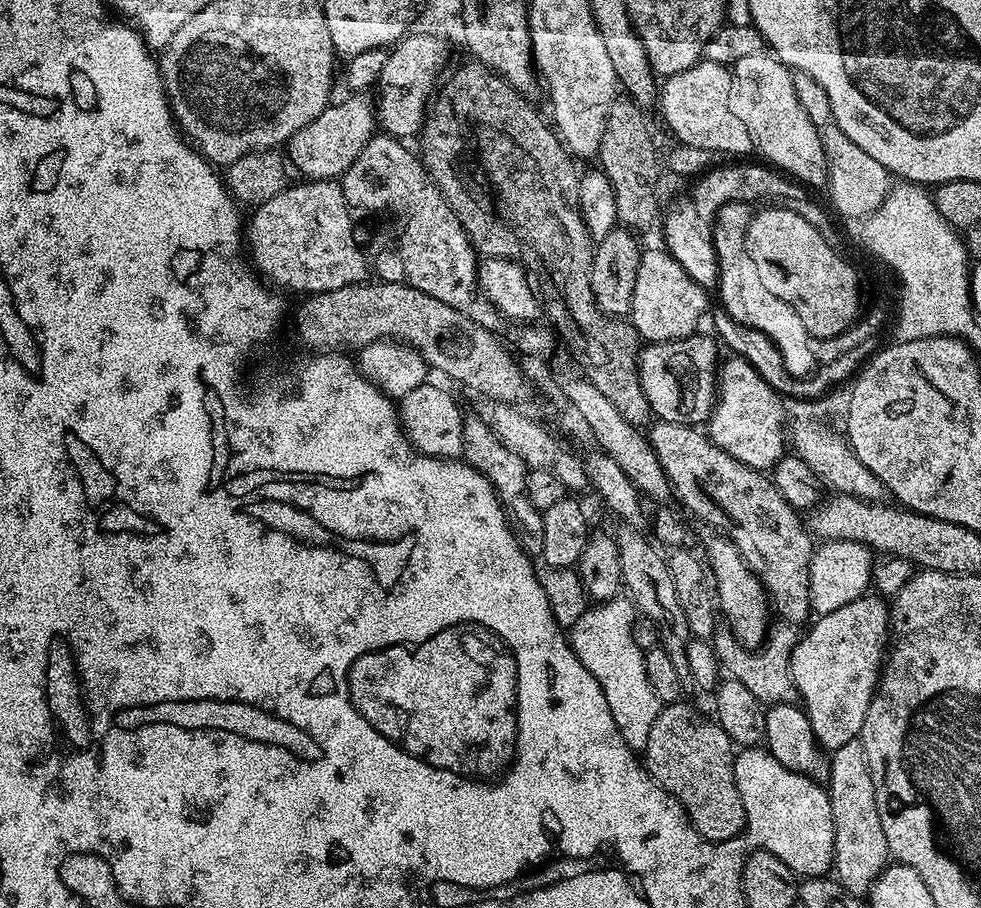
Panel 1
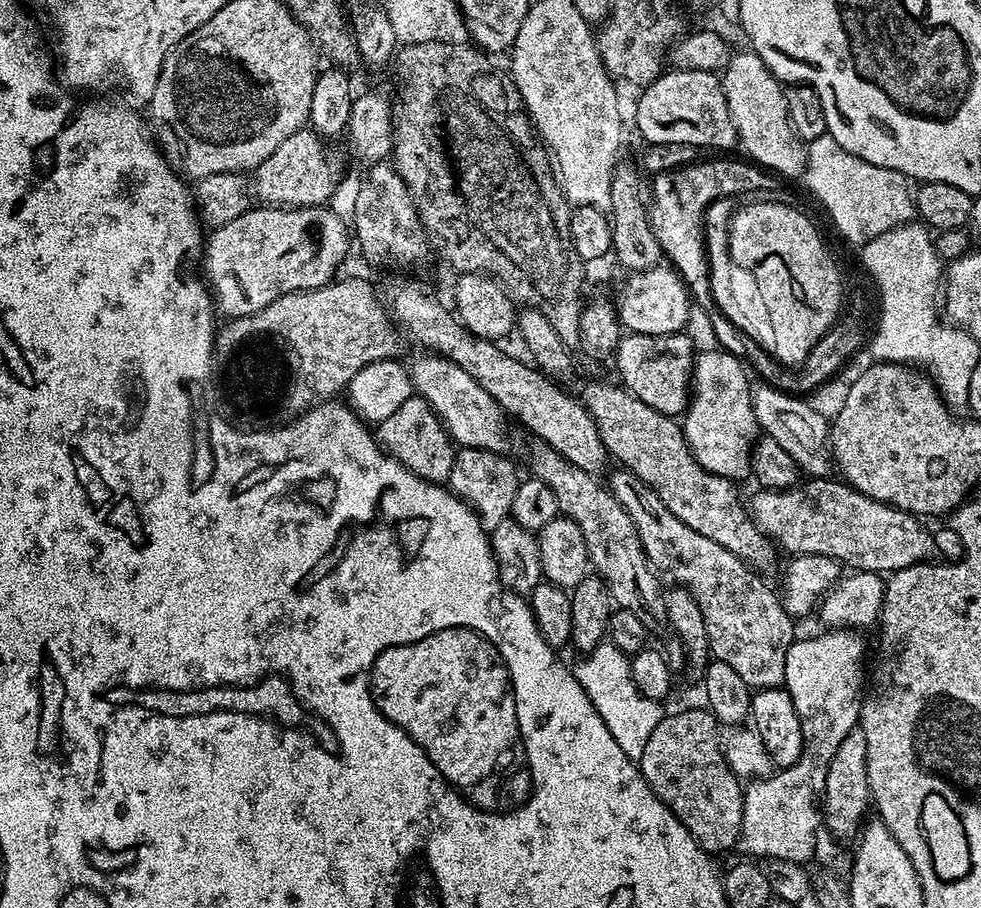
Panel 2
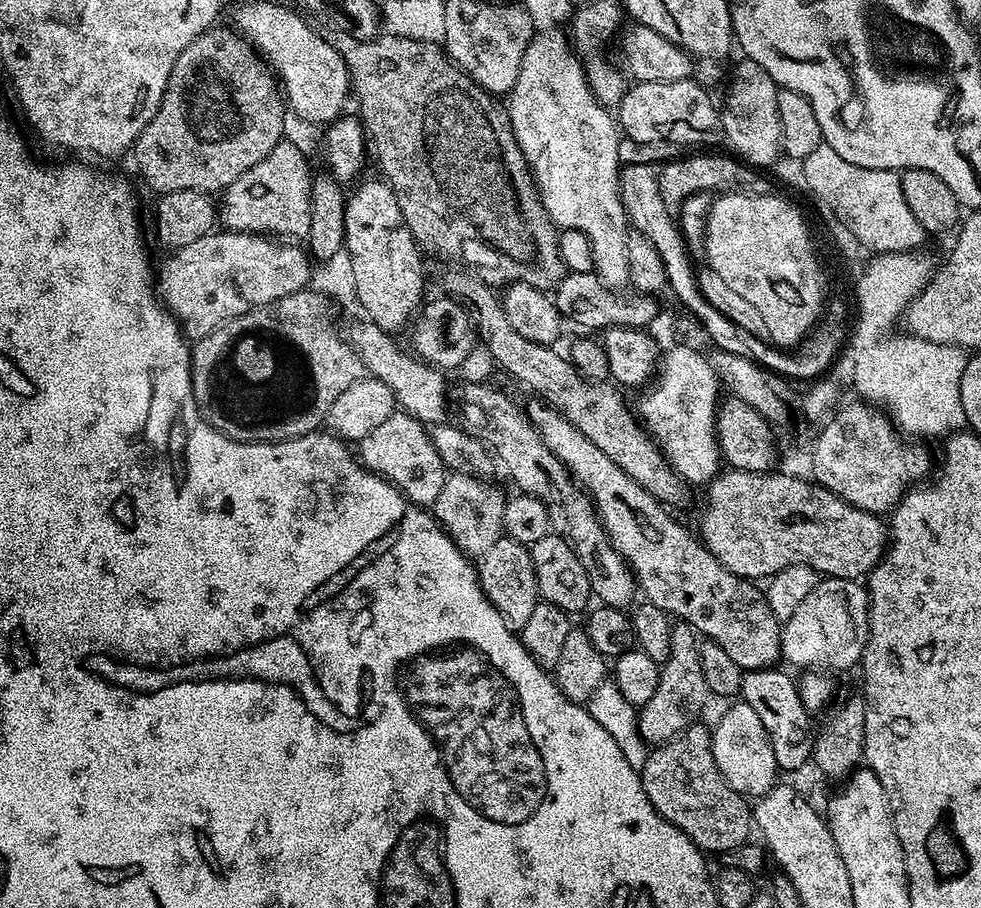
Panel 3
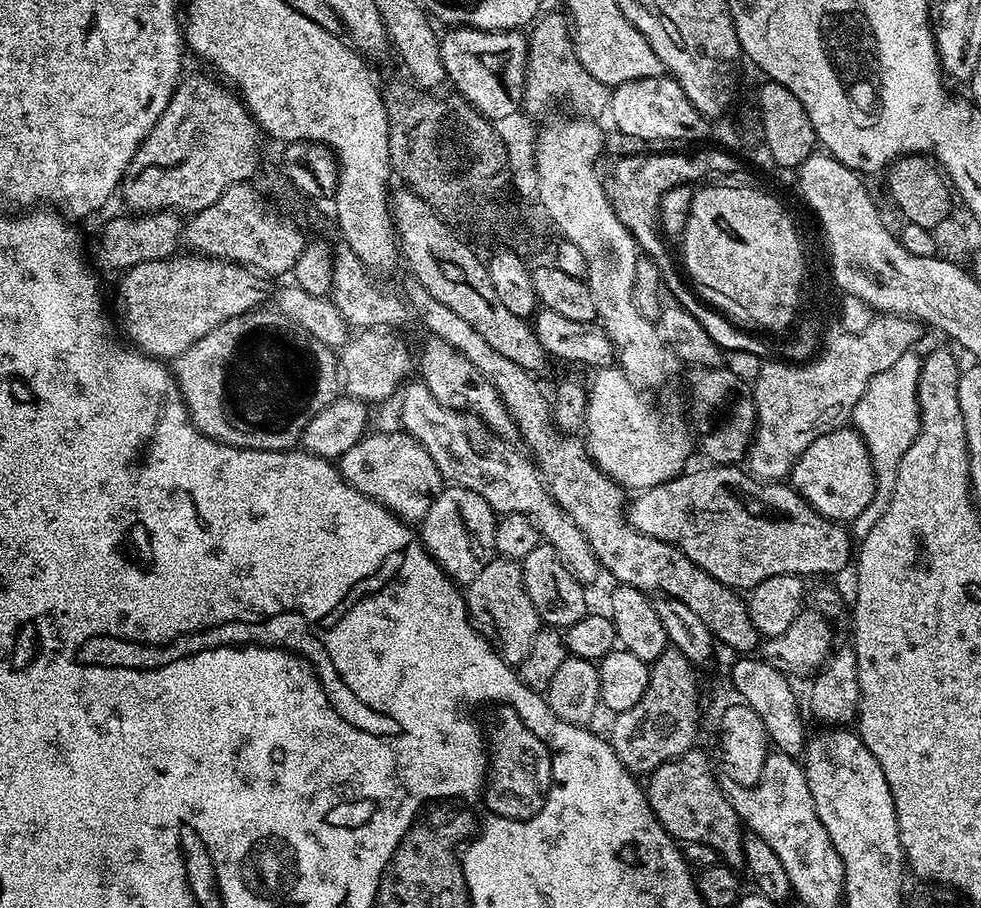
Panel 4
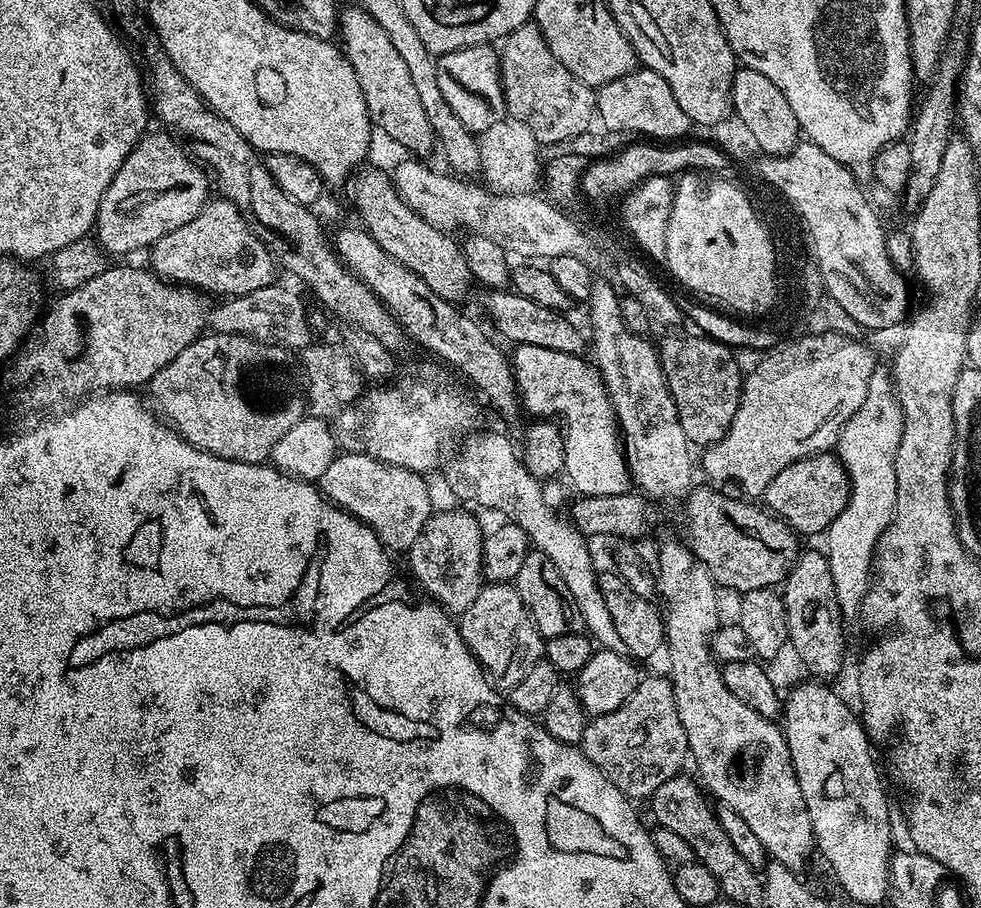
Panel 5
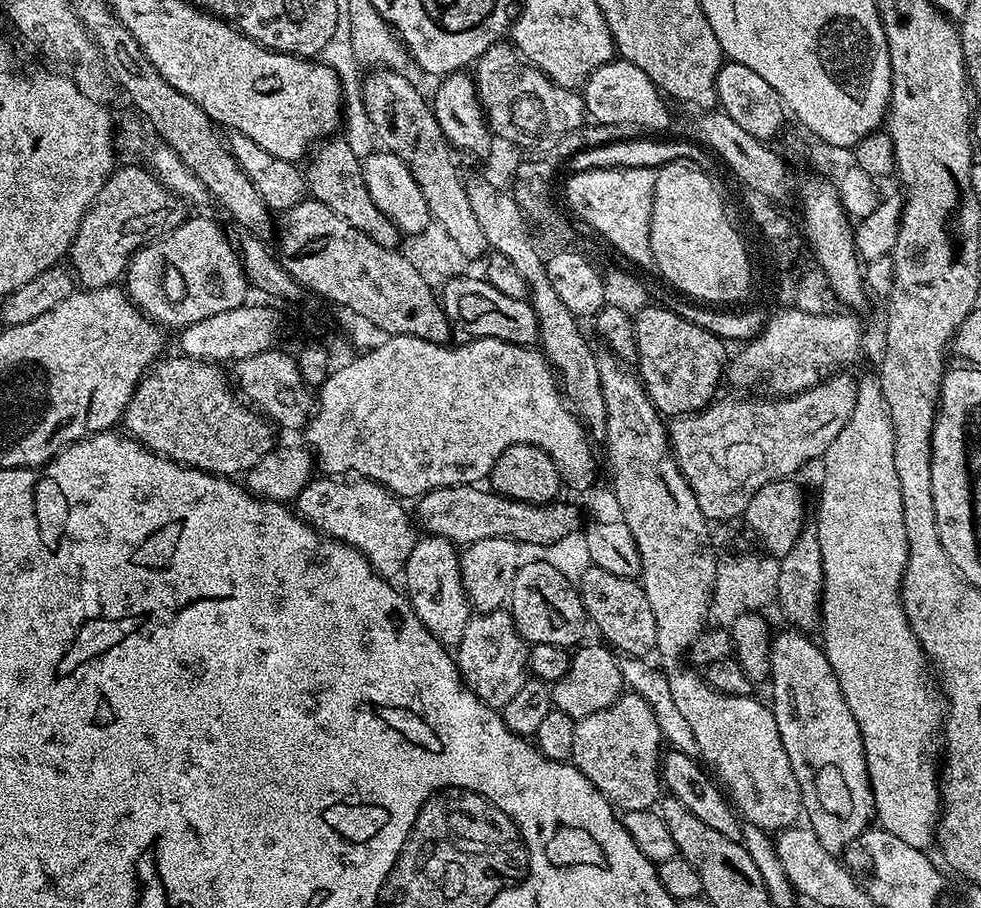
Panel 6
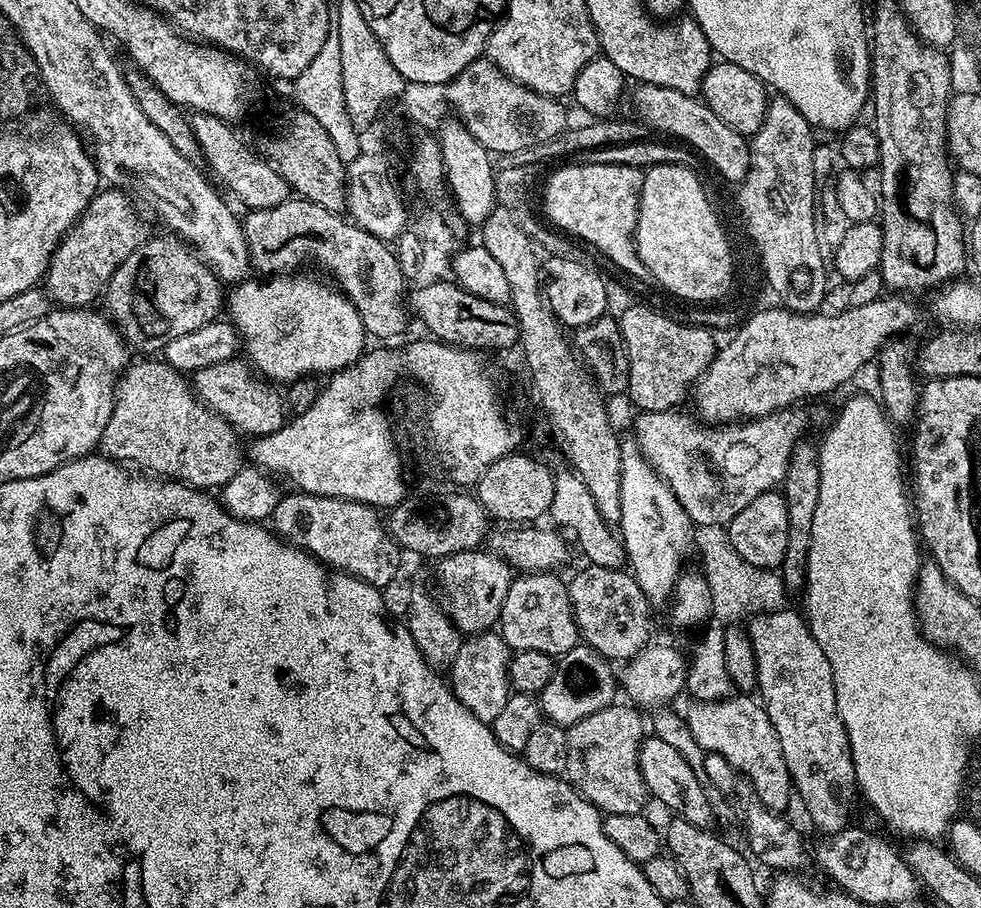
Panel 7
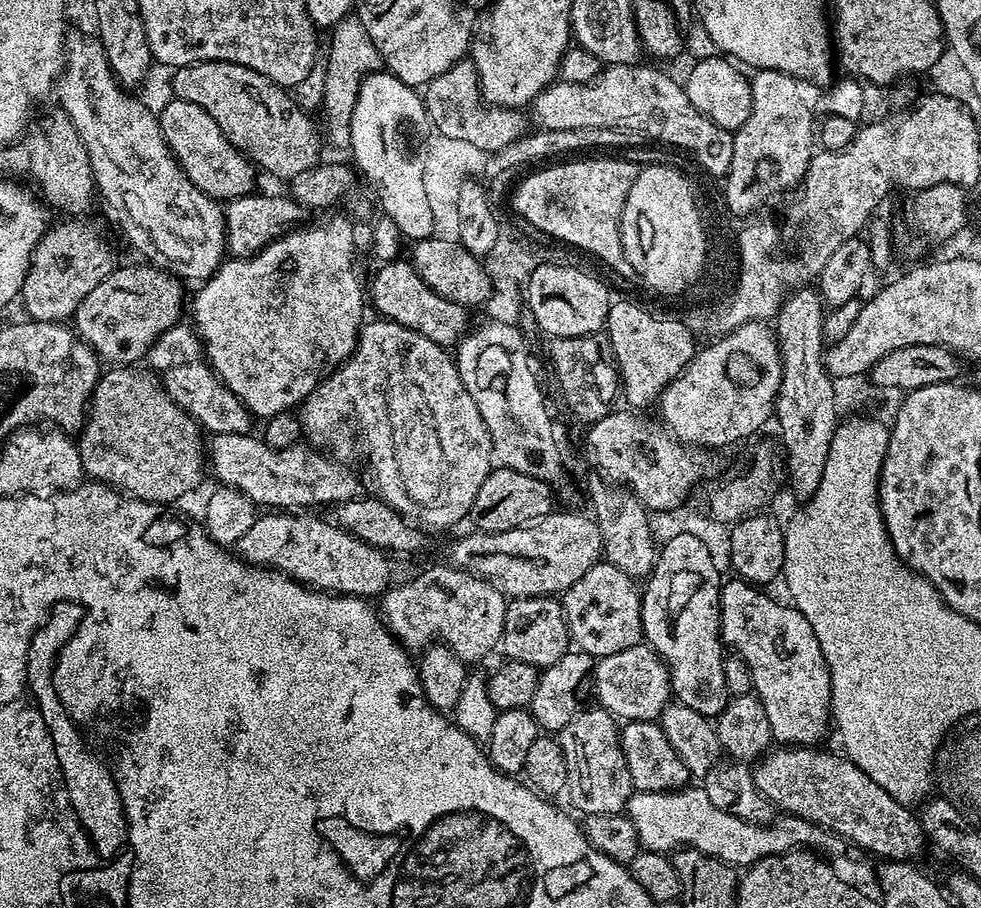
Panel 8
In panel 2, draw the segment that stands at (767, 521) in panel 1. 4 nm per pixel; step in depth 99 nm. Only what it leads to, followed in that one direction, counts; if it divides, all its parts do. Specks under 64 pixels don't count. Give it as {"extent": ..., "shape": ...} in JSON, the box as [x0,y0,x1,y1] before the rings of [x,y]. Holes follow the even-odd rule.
{"extent":[582,380,777,570],"shape":[[[600,380],[585,386],[582,403],[598,426],[598,434],[606,446],[609,457],[615,463],[616,460],[620,463],[617,465],[633,472],[647,488],[654,490],[654,494],[662,498],[662,506],[666,506],[666,510],[670,510],[674,518],[682,518],[682,522],[686,522],[690,530],[698,530],[698,534],[706,534],[706,538],[718,542],[718,546],[730,550],[730,554],[734,554],[753,569],[765,570],[764,568],[775,566],[777,545],[746,515],[745,505],[744,508],[740,505],[740,492],[736,489],[739,487],[724,476],[710,474],[696,461],[687,442],[684,441],[683,427],[673,417],[646,406],[646,402],[639,400],[627,388],[623,386],[615,388],[614,385],[603,384]]]}

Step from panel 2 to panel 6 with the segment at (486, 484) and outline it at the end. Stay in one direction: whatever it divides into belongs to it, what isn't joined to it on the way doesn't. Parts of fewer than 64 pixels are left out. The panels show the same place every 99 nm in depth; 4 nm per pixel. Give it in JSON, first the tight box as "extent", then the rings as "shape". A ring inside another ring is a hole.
{"extent":[402,535,470,646],"shape":[[[421,535],[402,573],[403,591],[408,597],[414,614],[445,646],[455,646],[462,642],[462,634],[470,619],[468,596],[460,577],[460,552],[457,545],[441,536]]]}

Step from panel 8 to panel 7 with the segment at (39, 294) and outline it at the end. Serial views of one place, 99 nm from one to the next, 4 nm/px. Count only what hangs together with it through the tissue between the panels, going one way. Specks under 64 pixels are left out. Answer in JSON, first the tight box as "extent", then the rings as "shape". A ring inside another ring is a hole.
{"extent":[42,190,146,308],"shape":[[[120,190],[104,191],[97,191],[71,230],[61,238],[42,281],[47,295],[65,308],[89,307],[93,303],[91,300],[95,296],[97,299],[108,287],[114,270],[118,270],[146,239],[144,224],[136,213],[137,205],[124,192],[125,197],[118,192]]]}

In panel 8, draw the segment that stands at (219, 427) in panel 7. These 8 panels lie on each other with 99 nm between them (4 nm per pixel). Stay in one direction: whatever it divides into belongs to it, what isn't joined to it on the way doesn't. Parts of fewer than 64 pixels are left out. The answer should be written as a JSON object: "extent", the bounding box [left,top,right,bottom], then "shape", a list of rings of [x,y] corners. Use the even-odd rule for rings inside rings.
{"extent":[78,366,206,506],"shape":[[[112,366],[101,375],[92,391],[90,415],[78,433],[78,447],[85,477],[107,484],[133,500],[167,506],[194,491],[203,482],[204,472],[206,476],[205,433],[196,419],[166,394],[161,377],[144,366]]]}

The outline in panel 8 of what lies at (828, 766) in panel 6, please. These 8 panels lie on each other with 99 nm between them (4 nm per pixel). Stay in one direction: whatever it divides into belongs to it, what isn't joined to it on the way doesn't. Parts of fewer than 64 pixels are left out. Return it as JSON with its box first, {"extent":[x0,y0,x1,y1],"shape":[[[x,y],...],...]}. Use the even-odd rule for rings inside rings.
{"extent":[720,578,832,746],"shape":[[[732,578],[720,590],[720,635],[725,645],[746,662],[752,675],[754,695],[766,710],[773,741],[780,746],[819,745],[828,728],[830,732],[832,687],[822,646],[818,646],[818,638],[814,638],[810,622],[806,622],[806,618],[802,618],[799,610],[791,604],[780,605],[747,580]]]}

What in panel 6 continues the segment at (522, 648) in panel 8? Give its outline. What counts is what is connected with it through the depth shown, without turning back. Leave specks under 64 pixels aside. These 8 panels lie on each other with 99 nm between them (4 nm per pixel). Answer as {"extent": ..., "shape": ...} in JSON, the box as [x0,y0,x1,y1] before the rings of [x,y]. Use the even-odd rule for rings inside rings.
{"extent":[510,562,586,649],"shape":[[[549,562],[521,563],[514,574],[510,611],[518,634],[529,645],[547,642],[549,646],[571,649],[581,643],[580,635],[584,632],[584,624],[586,625],[586,613],[577,585],[564,577],[561,571],[550,566]]]}

